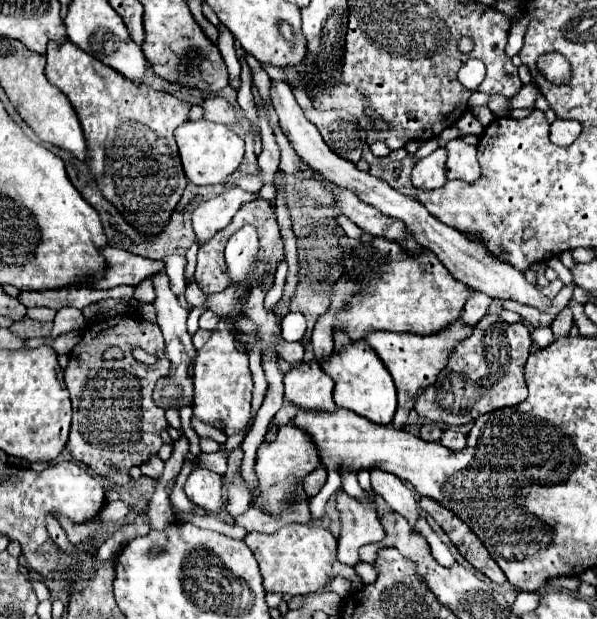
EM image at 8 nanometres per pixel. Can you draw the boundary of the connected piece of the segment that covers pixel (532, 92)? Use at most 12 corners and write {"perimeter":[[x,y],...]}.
{"perimeter":[[525,84],[511,108],[533,108],[539,90],[535,84]]}

